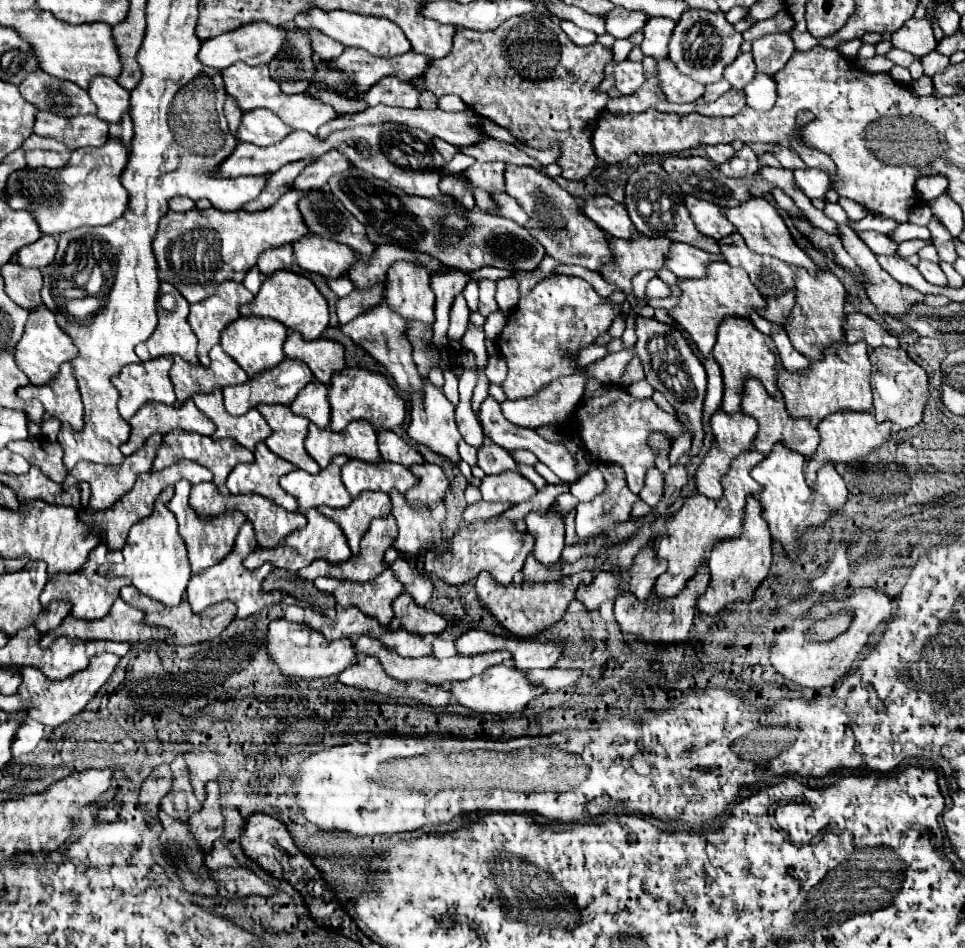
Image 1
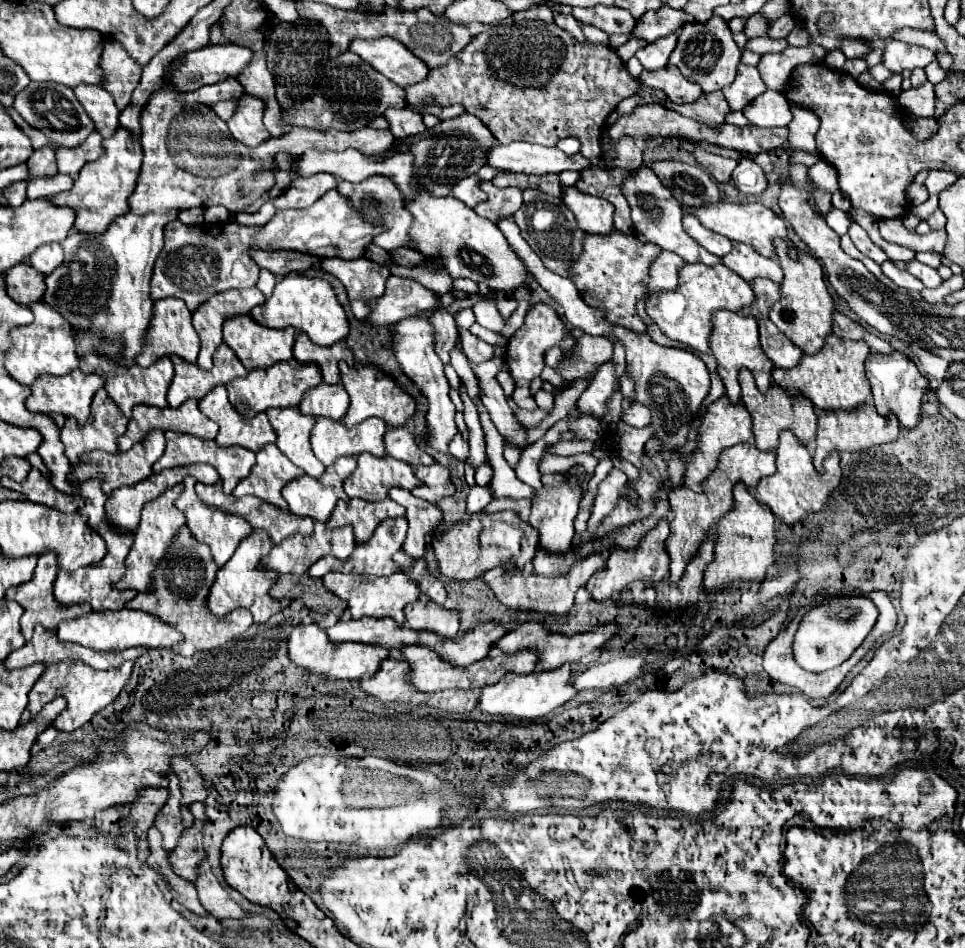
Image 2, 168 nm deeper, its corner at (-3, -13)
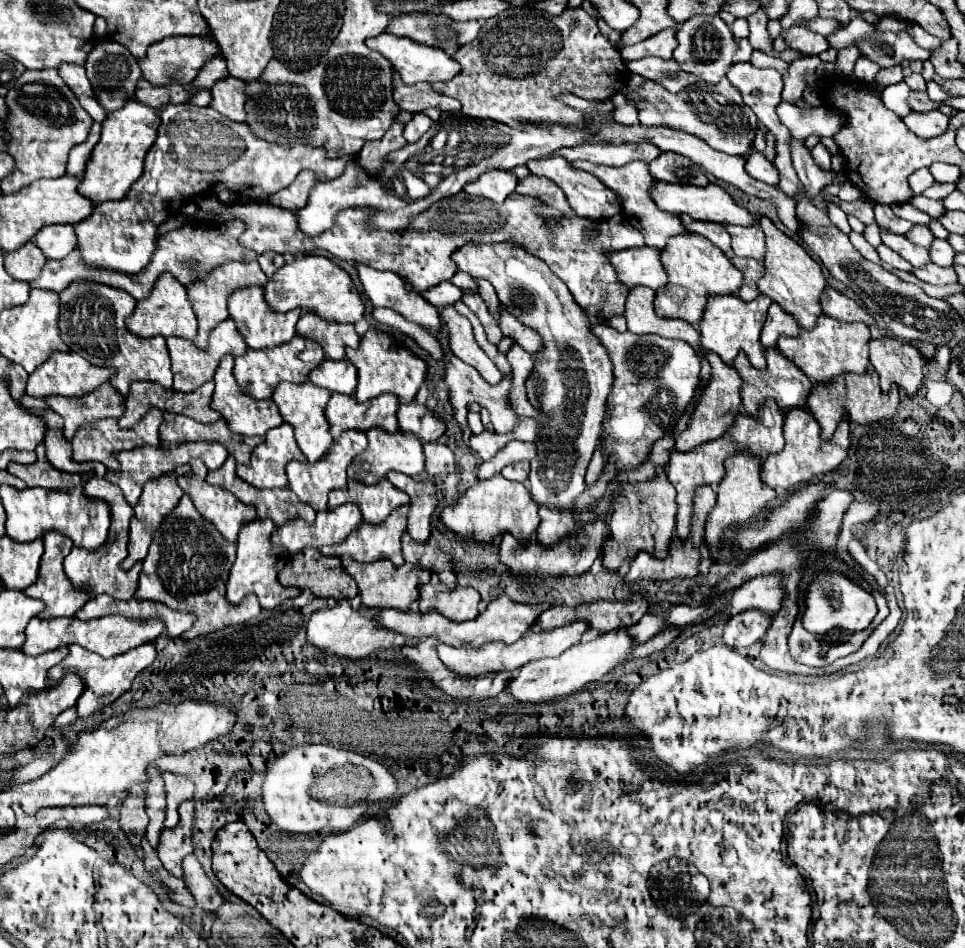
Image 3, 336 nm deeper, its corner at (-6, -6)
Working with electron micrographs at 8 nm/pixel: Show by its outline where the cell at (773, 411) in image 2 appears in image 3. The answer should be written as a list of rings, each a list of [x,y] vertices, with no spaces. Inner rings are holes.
[[[771,347],[771,351],[765,351],[765,357],[767,357],[767,369],[765,371],[757,371],[749,363],[747,355],[743,355],[743,353],[739,353],[735,357],[735,369],[739,371],[739,375],[743,379],[743,409],[745,409],[745,413],[751,417],[757,417],[759,407],[767,399],[773,399],[783,413],[789,409],[807,409],[807,397],[813,389],[811,379],[807,379],[791,361],[783,359],[783,355],[779,355],[779,351],[775,351],[775,347]]]

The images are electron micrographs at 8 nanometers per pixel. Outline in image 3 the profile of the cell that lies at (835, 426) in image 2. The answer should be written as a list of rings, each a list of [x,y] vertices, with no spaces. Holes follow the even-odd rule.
[[[869,371],[867,375],[839,375],[839,379],[831,383],[831,387],[819,387],[817,383],[807,399],[807,405],[821,425],[821,439],[831,439],[835,427],[843,417],[847,417],[849,423],[855,425],[871,425],[883,419],[893,419],[899,407],[899,399],[901,397],[897,387],[891,387],[889,393],[883,393],[879,389],[879,377],[875,375],[875,371]]]

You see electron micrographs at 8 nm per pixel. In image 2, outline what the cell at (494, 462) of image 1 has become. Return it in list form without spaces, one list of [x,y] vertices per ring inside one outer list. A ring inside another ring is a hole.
[[[458,328],[458,334],[460,334],[460,344],[462,344],[462,350],[464,354],[480,364],[480,362],[486,362],[486,360],[492,360],[494,358],[494,348],[490,344],[486,344],[484,340],[476,338],[474,334],[470,334],[470,330],[464,330],[464,328]]]

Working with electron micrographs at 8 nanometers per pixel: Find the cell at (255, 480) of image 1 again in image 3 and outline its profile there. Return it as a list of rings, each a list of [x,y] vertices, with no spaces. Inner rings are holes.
[[[283,423],[267,431],[265,441],[251,453],[249,467],[237,467],[237,477],[259,489],[281,489],[287,487],[285,465],[289,461],[303,461],[291,425]]]

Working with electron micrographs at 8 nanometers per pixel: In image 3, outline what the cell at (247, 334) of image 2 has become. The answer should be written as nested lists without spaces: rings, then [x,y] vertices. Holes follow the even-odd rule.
[[[249,287],[237,291],[229,299],[229,317],[235,321],[237,331],[245,339],[249,349],[269,349],[281,343],[289,343],[295,337],[295,325],[301,317],[301,311],[287,311],[283,315],[271,311],[267,303],[263,303],[263,287]]]

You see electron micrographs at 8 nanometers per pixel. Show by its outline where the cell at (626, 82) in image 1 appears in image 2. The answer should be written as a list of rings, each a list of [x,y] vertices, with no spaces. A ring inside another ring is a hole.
[[[500,22],[500,24],[488,26],[484,32],[474,36],[472,42],[462,52],[452,56],[444,66],[434,68],[424,82],[416,86],[408,86],[406,98],[412,104],[424,102],[426,96],[434,96],[436,102],[440,102],[442,106],[462,104],[468,114],[478,116],[490,128],[490,132],[498,138],[500,144],[532,142],[542,146],[556,146],[558,140],[568,138],[572,134],[580,134],[574,138],[582,142],[580,152],[592,162],[592,168],[582,172],[582,178],[576,184],[576,188],[612,202],[616,206],[616,228],[624,234],[632,234],[630,206],[624,194],[620,192],[620,184],[628,178],[628,172],[624,172],[622,168],[612,168],[612,170],[600,168],[600,158],[602,158],[600,136],[606,128],[606,116],[618,106],[620,100],[636,94],[638,88],[640,88],[640,82],[628,74],[624,62],[610,46],[588,44],[588,42],[580,44],[570,32],[562,30],[556,24]]]

